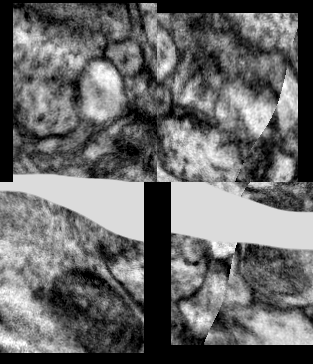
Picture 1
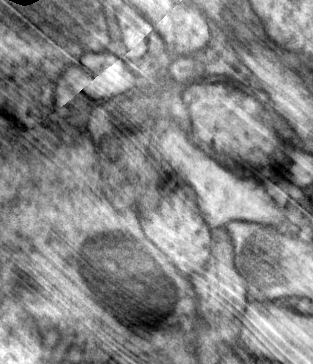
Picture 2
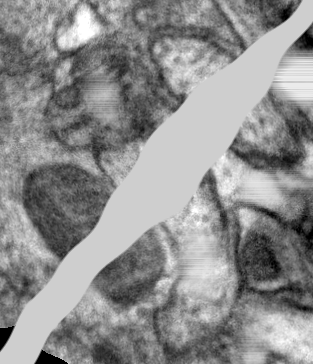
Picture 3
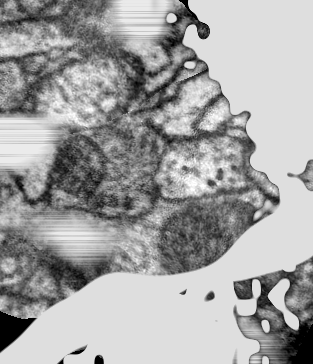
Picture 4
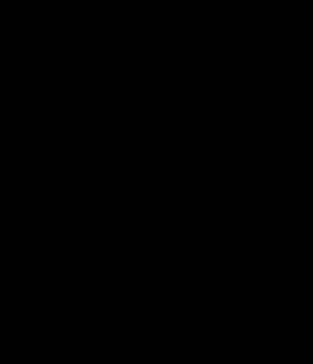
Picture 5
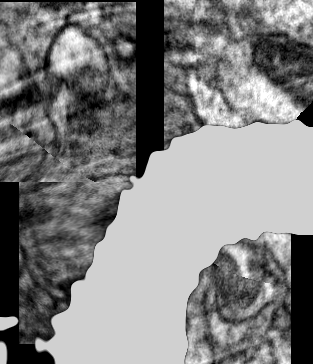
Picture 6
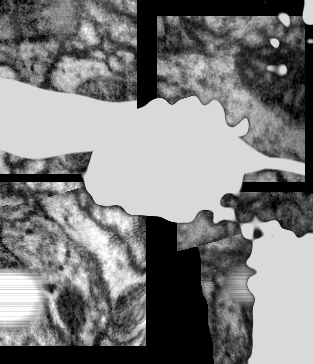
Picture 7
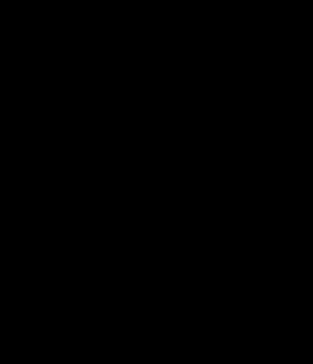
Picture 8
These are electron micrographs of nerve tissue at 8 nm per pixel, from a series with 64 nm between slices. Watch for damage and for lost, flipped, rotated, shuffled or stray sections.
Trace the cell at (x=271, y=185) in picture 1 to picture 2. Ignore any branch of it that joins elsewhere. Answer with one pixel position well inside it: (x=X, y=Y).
(x=224, y=198)

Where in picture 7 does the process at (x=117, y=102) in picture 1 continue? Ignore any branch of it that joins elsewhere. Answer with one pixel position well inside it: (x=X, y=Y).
(x=89, y=81)

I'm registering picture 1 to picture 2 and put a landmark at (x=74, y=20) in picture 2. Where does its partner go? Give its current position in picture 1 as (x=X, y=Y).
(x=99, y=11)

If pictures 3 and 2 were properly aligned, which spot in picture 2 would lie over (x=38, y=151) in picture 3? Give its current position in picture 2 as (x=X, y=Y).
(x=91, y=217)

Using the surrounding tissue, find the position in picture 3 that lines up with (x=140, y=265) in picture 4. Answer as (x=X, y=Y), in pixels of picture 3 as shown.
(x=14, y=157)

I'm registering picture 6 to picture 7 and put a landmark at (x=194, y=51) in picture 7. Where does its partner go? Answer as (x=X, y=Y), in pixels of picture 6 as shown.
(x=219, y=23)

